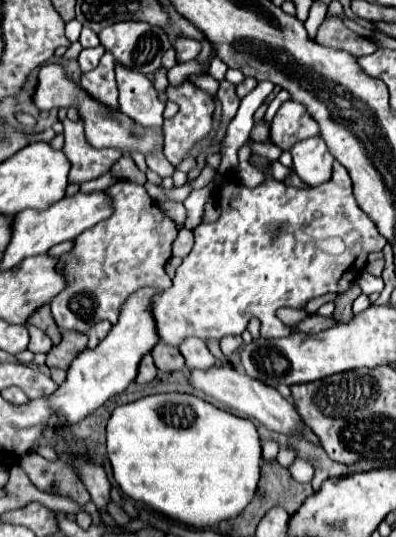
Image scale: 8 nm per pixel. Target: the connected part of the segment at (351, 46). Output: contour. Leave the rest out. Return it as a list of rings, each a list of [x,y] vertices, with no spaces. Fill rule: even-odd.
[[[326,16],[324,18],[324,22],[320,24],[320,28],[316,32],[316,42],[322,46],[346,50],[354,56],[366,56],[366,54],[372,54],[378,50],[378,46],[372,40],[348,30],[340,16]]]

